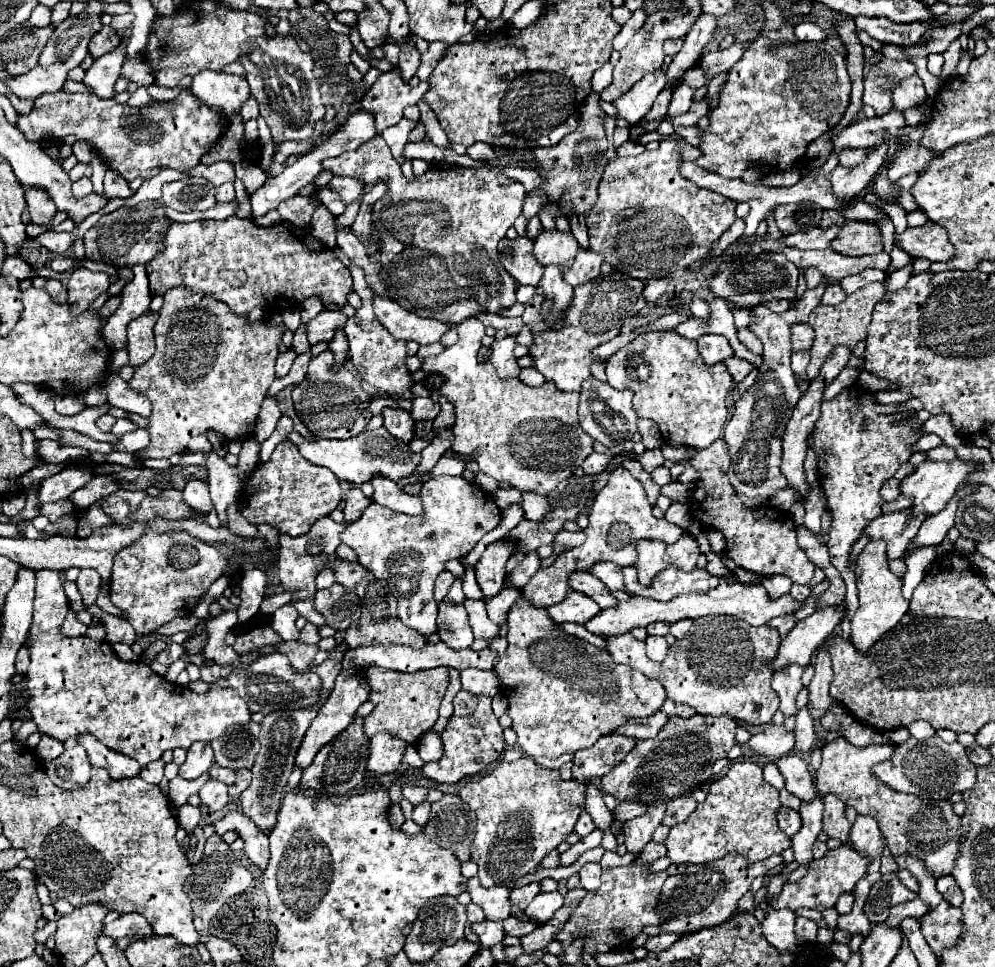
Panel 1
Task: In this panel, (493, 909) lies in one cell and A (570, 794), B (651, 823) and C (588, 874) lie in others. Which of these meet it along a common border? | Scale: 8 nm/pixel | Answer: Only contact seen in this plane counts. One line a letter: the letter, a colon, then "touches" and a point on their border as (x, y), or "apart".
A: touches (490, 886)
B: apart
C: apart

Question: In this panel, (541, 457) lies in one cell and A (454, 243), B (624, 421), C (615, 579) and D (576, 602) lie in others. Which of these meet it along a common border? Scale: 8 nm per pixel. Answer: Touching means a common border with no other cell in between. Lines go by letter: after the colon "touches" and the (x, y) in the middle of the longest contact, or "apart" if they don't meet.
A: touches (463, 319)
B: touches (578, 420)
C: apart
D: apart

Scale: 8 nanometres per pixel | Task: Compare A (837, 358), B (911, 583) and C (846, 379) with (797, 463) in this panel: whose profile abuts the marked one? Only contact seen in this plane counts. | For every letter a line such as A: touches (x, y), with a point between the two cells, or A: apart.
A: touches (822, 379)
B: apart
C: touches (822, 393)

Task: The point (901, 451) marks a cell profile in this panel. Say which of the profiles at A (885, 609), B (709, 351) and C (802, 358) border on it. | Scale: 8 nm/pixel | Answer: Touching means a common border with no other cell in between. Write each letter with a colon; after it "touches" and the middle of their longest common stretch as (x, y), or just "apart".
A: touches (858, 601)
B: apart
C: apart

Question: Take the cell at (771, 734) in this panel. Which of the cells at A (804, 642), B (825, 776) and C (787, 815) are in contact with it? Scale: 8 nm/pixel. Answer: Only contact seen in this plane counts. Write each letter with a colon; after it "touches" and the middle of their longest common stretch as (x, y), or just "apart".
A: apart
B: apart
C: apart

